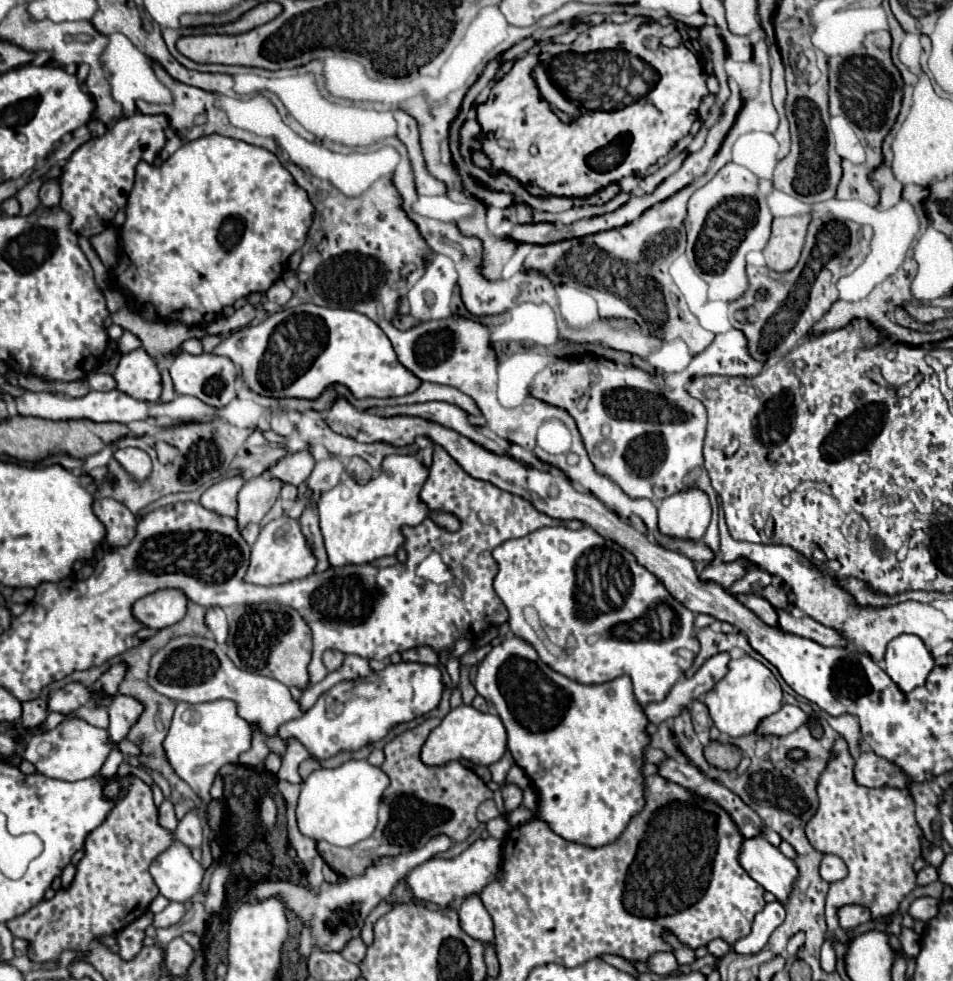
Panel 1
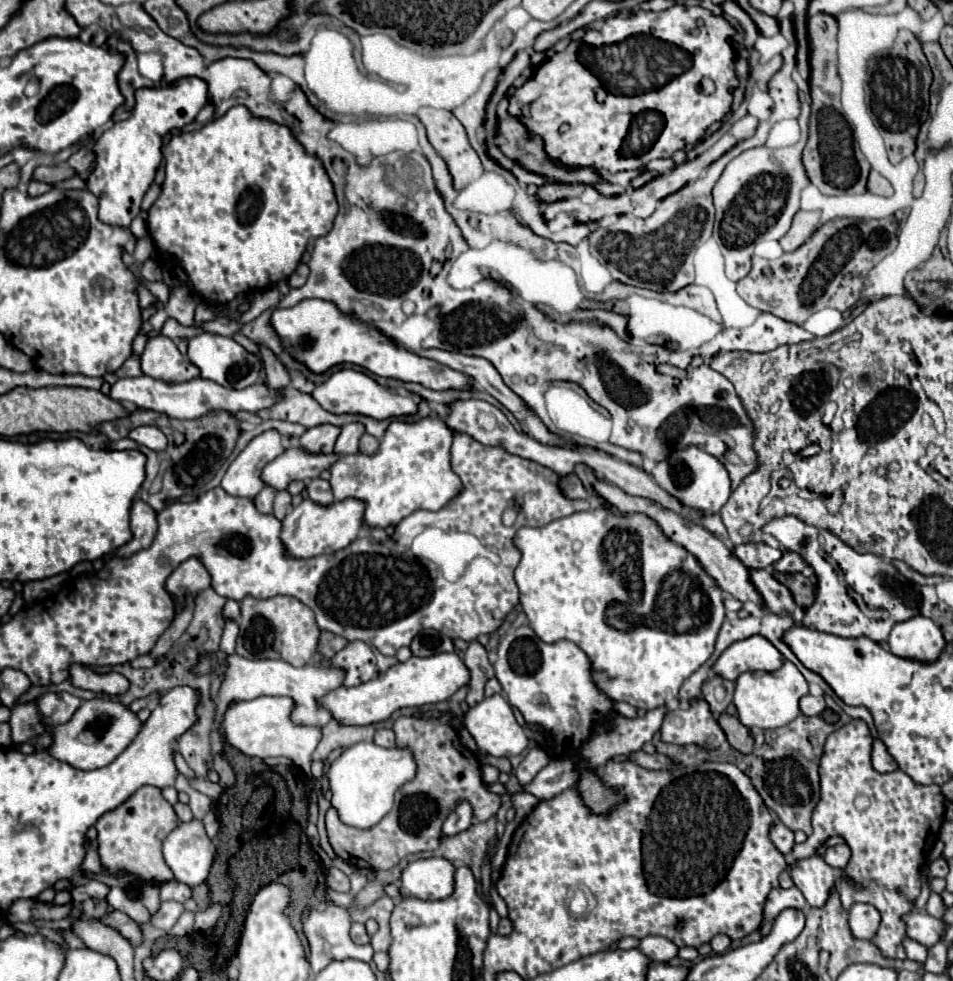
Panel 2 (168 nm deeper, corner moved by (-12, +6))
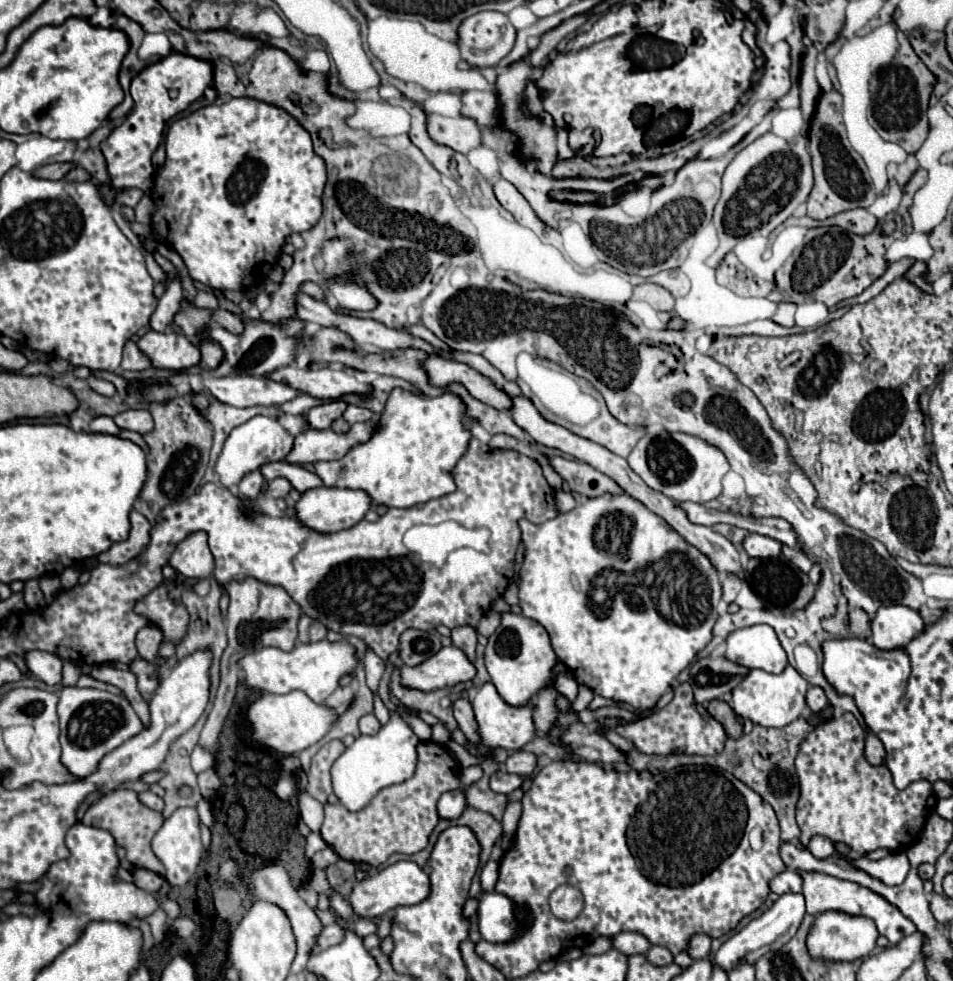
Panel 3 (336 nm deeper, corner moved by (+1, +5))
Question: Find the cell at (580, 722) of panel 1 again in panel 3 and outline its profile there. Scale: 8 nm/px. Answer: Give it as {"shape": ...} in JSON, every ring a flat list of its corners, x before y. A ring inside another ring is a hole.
{"shape":[[503,613,501,625,489,637,489,643,485,647,485,667,491,675,491,683,497,687,497,693,503,697,503,701,511,707,533,705,533,699,541,689,555,685,555,665,557,655,553,653,553,645,545,629,523,615]]}

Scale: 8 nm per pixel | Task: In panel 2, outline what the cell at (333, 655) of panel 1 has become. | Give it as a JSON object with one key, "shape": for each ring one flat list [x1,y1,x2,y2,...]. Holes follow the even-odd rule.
{"shape":[[322,630,320,632,320,642,318,642,318,652,324,654,326,658,332,658,336,652,340,652,344,646,348,644,348,640,342,640,342,636,334,636,332,632]]}

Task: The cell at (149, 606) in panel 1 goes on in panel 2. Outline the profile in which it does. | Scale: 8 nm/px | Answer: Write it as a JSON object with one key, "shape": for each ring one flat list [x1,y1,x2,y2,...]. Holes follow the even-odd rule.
{"shape":[[188,558,184,560,168,578,166,590,174,594,182,604,184,604,184,594,190,592,196,596,198,592,206,590,210,586,210,574,206,572,202,560,198,558]]}

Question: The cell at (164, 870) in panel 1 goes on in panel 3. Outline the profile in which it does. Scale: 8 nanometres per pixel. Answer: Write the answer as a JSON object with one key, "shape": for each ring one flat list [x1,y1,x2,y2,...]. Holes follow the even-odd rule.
{"shape":[[181,807,177,809,169,819,165,819,163,827,157,831,153,837,153,853,157,859,165,865,167,875,165,879,175,887,175,885,185,885,197,871,199,861,203,857,203,843,201,843,201,831,199,831,199,815,197,809,193,807]]}

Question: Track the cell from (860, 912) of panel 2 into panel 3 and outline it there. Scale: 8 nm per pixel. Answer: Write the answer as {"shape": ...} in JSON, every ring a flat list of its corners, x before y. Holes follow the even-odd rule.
{"shape":[[825,911,815,917,815,925,809,933,807,947,813,957,825,957,829,961,855,961,861,957,867,957,877,941,879,933,869,917,857,917,849,913,837,913,837,911]]}

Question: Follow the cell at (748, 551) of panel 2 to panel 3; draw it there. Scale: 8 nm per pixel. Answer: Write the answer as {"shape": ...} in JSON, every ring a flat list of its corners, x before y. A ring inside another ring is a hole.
{"shape":[[751,533,749,537,743,539,743,549,745,549,745,553,747,553,749,557,759,557,759,559,779,557,779,553,781,553,781,543,777,543,775,539,769,539,769,537]]}

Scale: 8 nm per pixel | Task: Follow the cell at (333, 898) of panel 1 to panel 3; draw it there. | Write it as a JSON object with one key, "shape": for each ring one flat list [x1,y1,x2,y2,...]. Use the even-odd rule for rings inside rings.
{"shape":[[457,791,457,793,443,793,437,801,437,813,439,819,459,819,459,815,463,813,463,809,467,807,465,803,465,793]]}

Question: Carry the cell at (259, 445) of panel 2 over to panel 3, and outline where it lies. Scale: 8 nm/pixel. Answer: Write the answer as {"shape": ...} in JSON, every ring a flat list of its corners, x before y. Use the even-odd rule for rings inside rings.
{"shape":[[257,415,253,419,249,419,247,423,239,425,237,429,233,429,225,441,225,447,217,459,215,471,219,475,219,481,229,489,233,485,239,485,239,481,253,473,259,471,263,465,273,463,273,461,281,461,285,457,285,453,289,453,293,445,293,437,289,433,285,433,285,429,279,425,277,419,269,419,263,415]]}

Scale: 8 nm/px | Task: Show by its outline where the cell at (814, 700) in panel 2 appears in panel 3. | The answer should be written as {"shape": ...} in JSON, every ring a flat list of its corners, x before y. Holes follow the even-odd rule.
{"shape":[[809,687,809,691,807,691,807,709,813,711,813,713,819,713,825,707,825,703,827,703,827,699,825,699,823,689]]}

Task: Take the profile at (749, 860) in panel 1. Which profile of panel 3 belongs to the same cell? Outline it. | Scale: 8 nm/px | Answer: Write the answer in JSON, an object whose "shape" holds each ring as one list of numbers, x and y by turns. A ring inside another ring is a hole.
{"shape":[[797,871,797,873,803,879,803,897,805,897,807,913,811,913,811,915,831,909,831,911,843,911,849,915,871,917,879,929,879,935,885,935,891,945,897,945,903,937,913,935,917,931,917,927,895,905,889,905,889,901,885,901,881,895,877,895,857,883,843,881,843,879,837,879,827,873,819,873,819,871]]}

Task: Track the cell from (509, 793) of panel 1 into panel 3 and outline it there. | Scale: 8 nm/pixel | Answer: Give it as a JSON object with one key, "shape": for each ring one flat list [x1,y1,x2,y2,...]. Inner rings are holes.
{"shape":[[515,751,505,761,505,771,521,775,521,777,531,777,535,769,537,769,537,755,527,751]]}

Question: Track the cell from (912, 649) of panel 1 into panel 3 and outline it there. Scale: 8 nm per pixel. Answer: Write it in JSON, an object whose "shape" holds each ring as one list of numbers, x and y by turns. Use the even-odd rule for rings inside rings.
{"shape":[[889,605,881,607,871,621,873,629,873,645,891,651,891,649,903,649,911,639,923,633,925,623,921,615,905,605]]}

